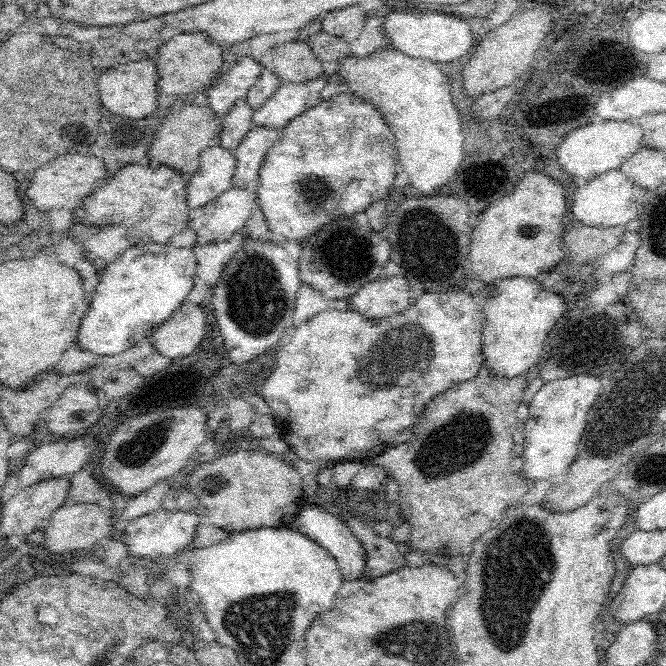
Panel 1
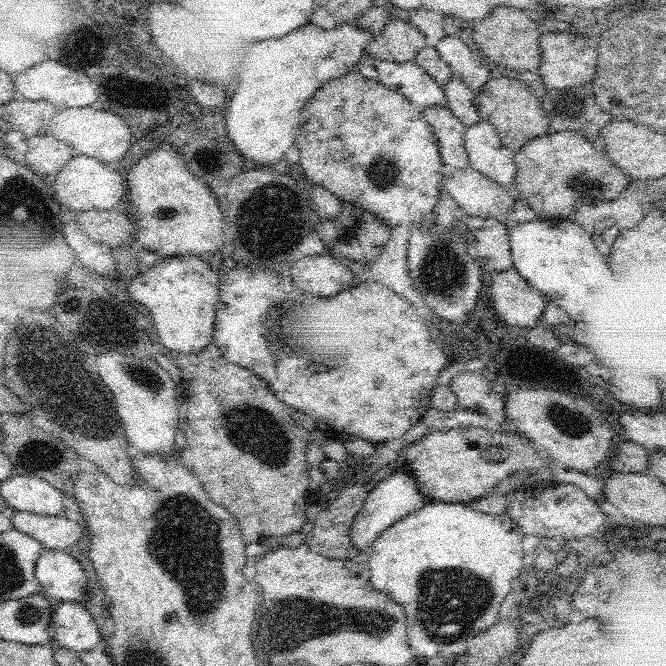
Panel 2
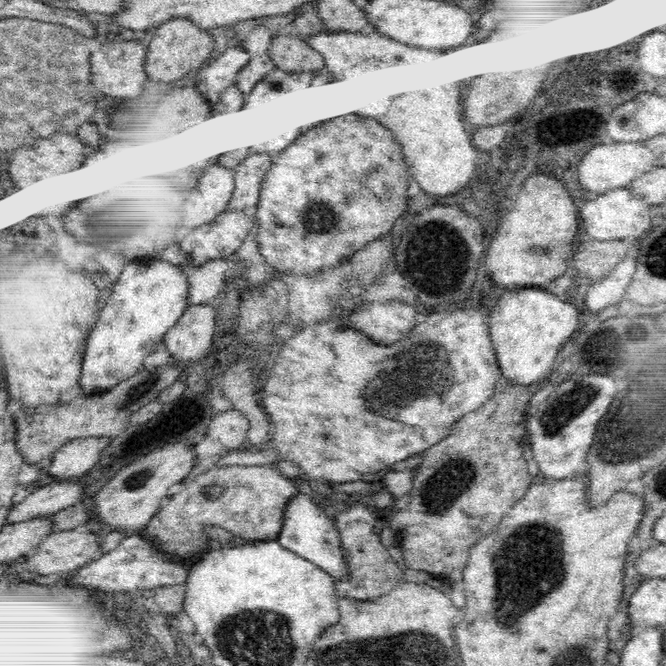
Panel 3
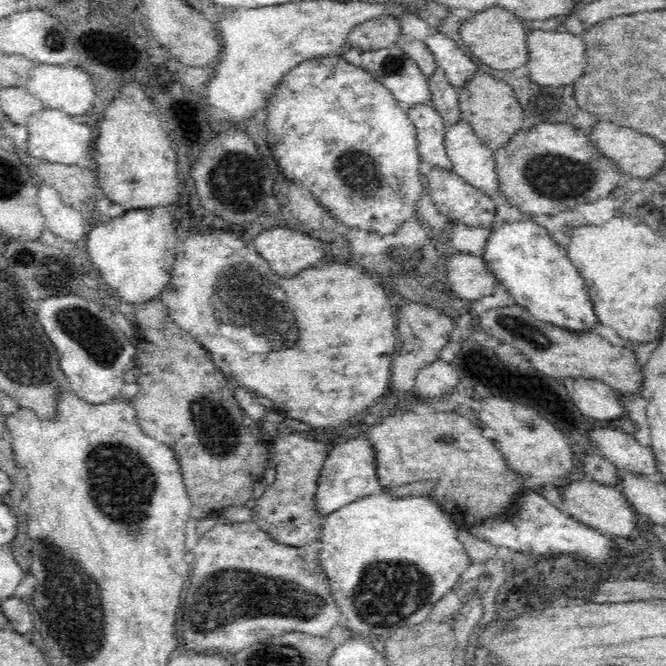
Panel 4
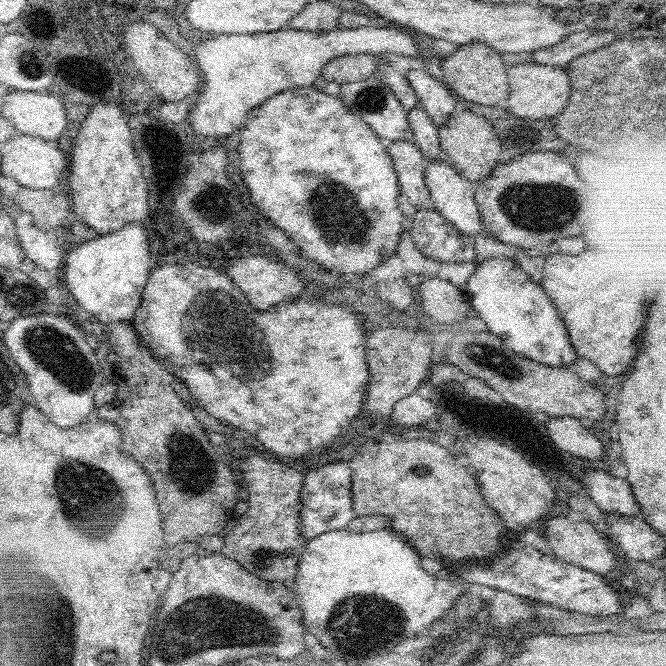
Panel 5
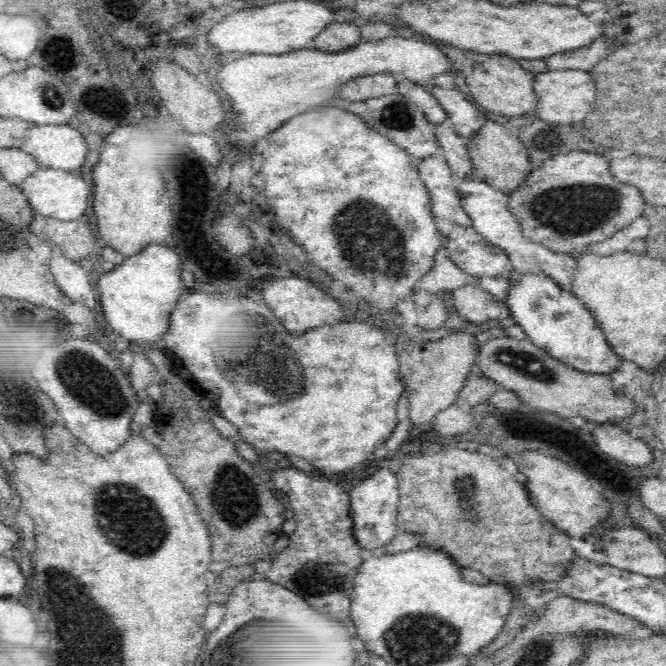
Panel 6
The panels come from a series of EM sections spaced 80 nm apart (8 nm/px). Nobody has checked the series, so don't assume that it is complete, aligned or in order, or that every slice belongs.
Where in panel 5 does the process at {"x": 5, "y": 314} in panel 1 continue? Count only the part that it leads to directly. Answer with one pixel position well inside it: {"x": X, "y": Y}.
{"x": 602, "y": 297}

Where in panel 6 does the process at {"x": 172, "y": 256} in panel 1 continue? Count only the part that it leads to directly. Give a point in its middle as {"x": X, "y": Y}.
{"x": 554, "y": 319}

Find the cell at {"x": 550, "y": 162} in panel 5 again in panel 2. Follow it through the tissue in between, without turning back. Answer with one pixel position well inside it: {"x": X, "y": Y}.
{"x": 556, "y": 171}

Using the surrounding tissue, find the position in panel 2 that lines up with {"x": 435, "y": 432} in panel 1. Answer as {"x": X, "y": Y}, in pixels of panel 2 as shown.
{"x": 268, "y": 411}

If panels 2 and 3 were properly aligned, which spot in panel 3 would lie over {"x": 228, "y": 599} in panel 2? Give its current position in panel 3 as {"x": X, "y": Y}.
{"x": 483, "y": 632}

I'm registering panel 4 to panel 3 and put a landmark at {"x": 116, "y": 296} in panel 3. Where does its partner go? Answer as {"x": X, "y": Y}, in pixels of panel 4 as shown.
{"x": 551, "y": 247}

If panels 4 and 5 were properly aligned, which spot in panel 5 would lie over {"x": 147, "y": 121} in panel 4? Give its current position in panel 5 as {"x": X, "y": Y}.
{"x": 122, "y": 148}

